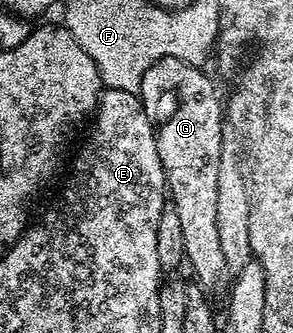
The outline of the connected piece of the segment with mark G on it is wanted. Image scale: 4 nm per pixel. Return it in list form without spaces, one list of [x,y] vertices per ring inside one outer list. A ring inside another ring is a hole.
[[[185,59],[156,61],[156,65],[144,73],[140,98],[156,128],[156,149],[164,169],[168,199],[180,216],[184,232],[185,262],[194,270],[197,286],[211,289],[228,275],[216,225],[224,103],[218,100],[214,83],[204,72],[202,67],[188,65]]]

